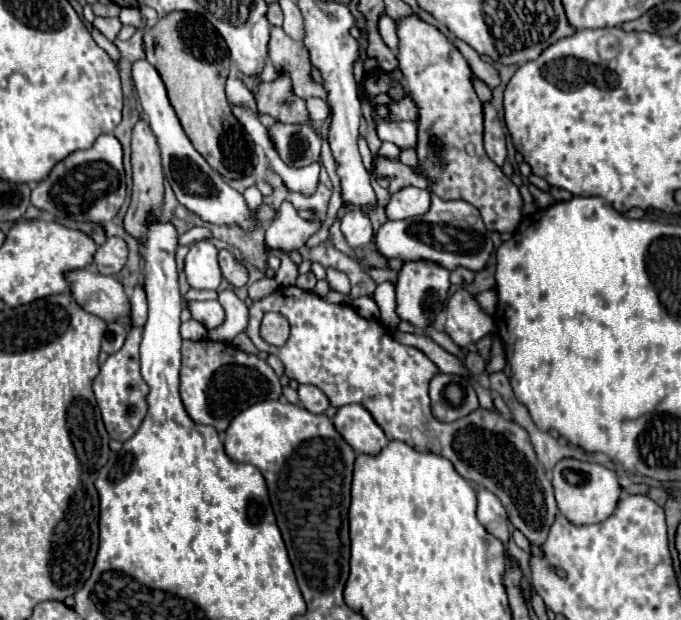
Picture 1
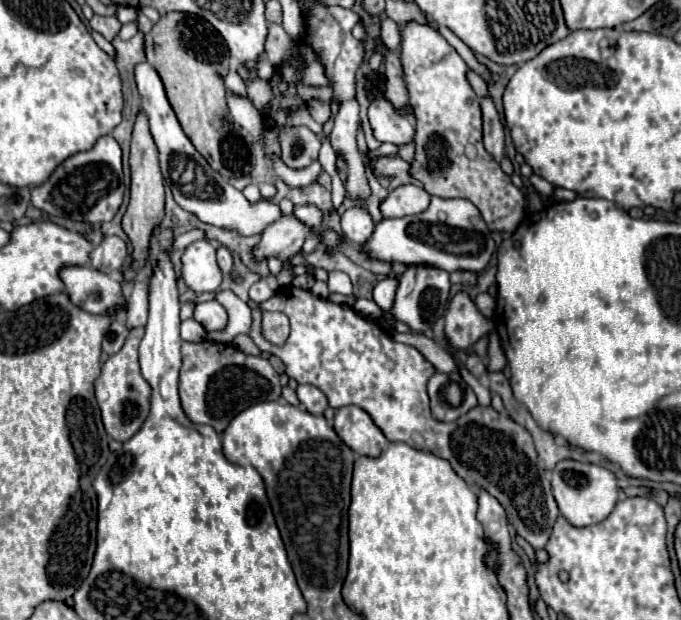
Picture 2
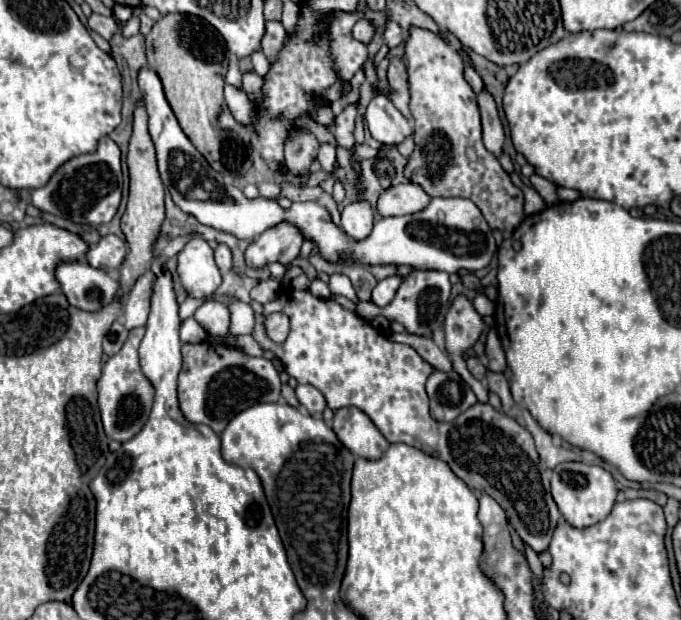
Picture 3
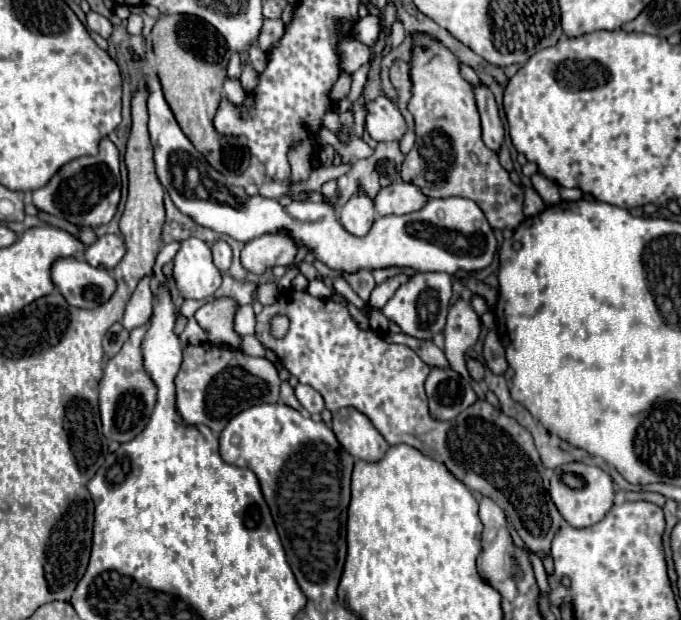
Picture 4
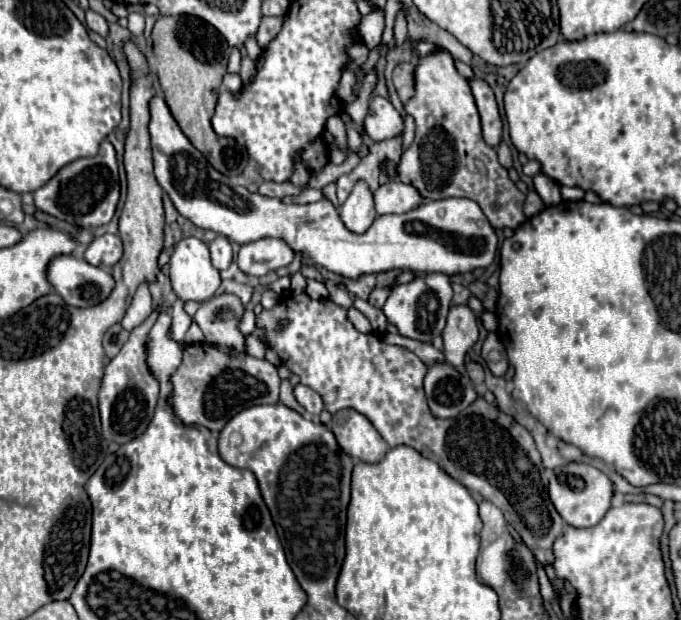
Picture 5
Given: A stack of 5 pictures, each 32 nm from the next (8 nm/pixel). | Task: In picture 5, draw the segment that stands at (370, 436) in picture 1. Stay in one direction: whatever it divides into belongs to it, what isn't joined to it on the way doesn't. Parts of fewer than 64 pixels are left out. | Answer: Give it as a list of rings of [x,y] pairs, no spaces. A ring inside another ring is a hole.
[[[352,408],[338,410],[332,416],[332,432],[340,448],[344,448],[344,452],[348,452],[352,458],[376,462],[388,452],[388,444],[372,426],[372,422]]]

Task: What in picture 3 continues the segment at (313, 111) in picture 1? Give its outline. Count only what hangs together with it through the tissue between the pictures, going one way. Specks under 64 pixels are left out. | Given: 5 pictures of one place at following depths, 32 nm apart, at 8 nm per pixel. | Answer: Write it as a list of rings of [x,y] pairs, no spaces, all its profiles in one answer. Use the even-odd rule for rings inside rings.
[[[320,104],[320,106],[316,106],[314,118],[316,118],[316,122],[318,122],[318,124],[324,124],[324,126],[328,126],[328,124],[334,124],[334,114],[332,114],[330,106],[326,106],[326,104]]]

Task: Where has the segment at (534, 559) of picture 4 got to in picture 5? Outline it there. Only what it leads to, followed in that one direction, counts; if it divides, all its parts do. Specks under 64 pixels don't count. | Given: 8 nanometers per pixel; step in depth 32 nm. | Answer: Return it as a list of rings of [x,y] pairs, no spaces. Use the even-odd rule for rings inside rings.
[[[537,562],[537,575],[542,598],[547,601],[554,600],[554,590],[546,575],[545,569],[540,562]]]

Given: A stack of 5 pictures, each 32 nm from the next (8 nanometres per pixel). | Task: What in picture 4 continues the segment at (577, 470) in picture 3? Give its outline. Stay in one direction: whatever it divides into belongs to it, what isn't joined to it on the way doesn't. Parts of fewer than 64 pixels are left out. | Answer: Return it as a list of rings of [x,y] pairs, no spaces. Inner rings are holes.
[[[568,462],[554,468],[554,474],[550,478],[550,496],[570,526],[586,528],[600,522],[610,512],[614,506],[616,488],[610,474],[606,474],[602,468],[582,462]]]

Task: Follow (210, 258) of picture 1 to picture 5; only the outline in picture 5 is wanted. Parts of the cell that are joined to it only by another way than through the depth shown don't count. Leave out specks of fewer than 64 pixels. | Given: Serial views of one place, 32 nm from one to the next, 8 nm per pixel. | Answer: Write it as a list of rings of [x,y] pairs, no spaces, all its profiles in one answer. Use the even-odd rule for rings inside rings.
[[[184,238],[170,258],[170,280],[178,298],[204,302],[220,286],[220,272],[212,266],[208,246],[198,238]]]

